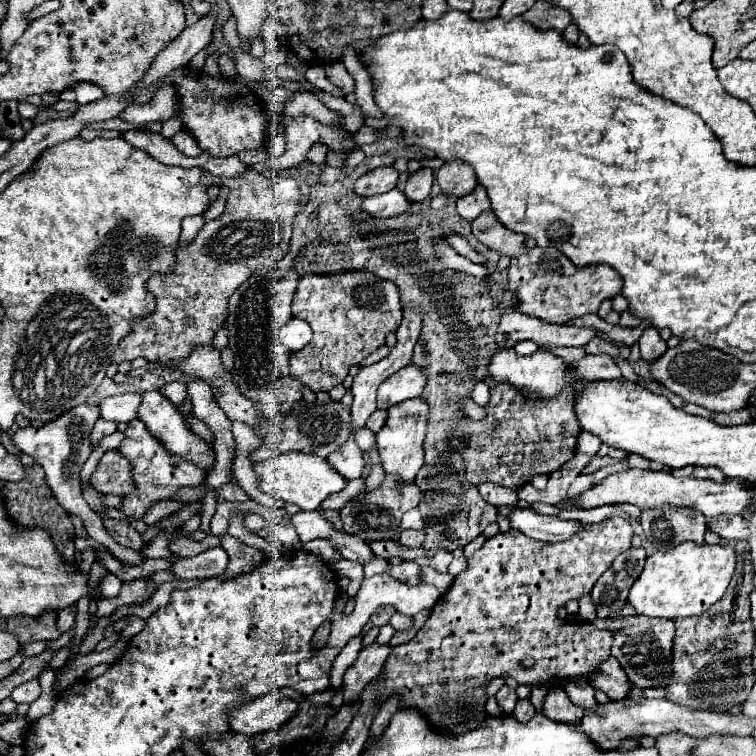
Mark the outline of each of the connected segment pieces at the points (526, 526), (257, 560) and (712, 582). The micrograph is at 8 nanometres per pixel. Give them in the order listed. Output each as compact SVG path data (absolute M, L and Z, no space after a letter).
M516 507L514 513L508 517L512 527L522 531L524 535L540 541L566 541L582 531L584 523L580 521L566 521L550 515L540 515L534 509L520 509Z
M227 533L220 537L221 547L228 553L229 565L226 571L219 575L221 579L234 578L240 574L254 570L263 562L263 553L247 546Z
M680 543L668 551L654 551L644 565L642 575L632 585L628 601L638 615L646 617L692 617L704 613L726 593L726 587L736 571L736 551L726 545L696 545Z

